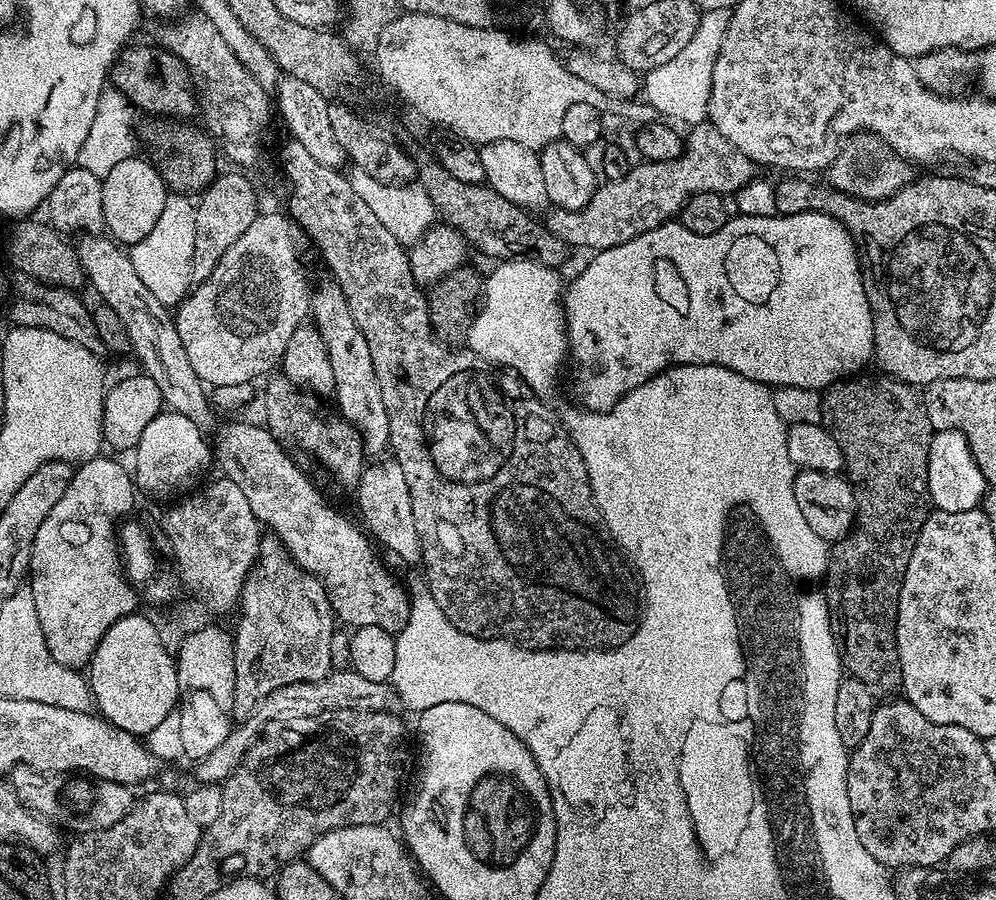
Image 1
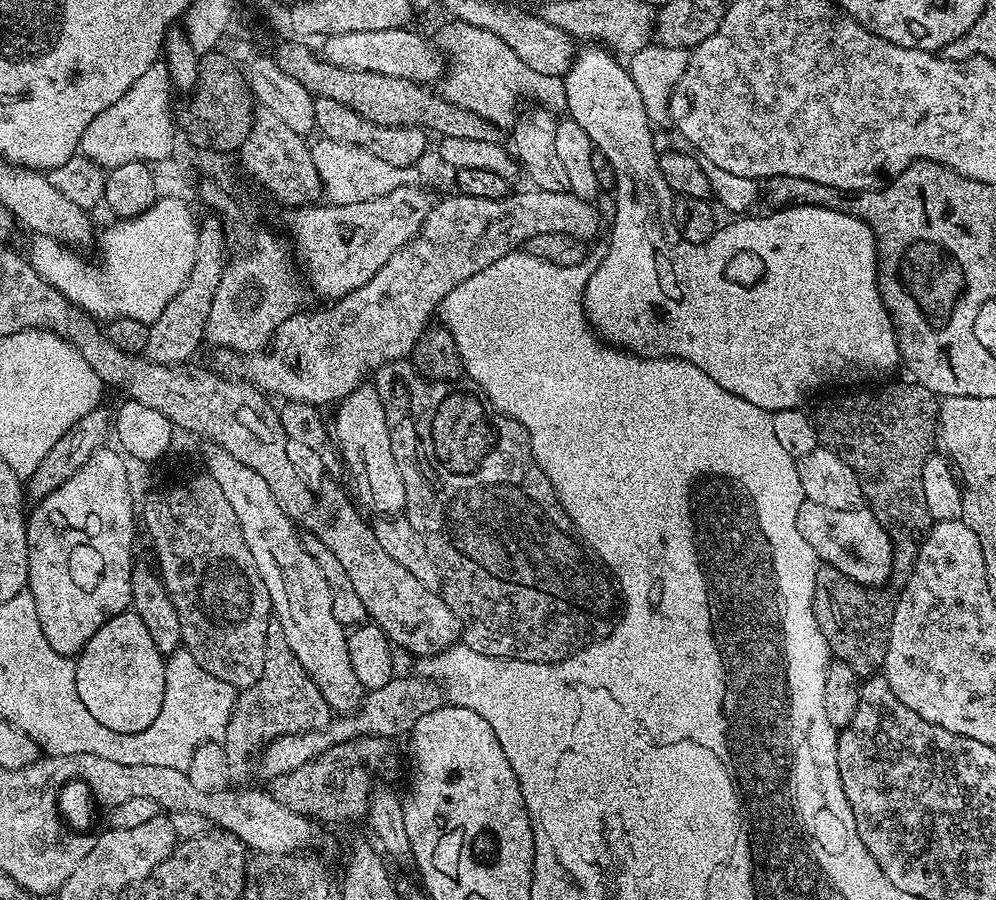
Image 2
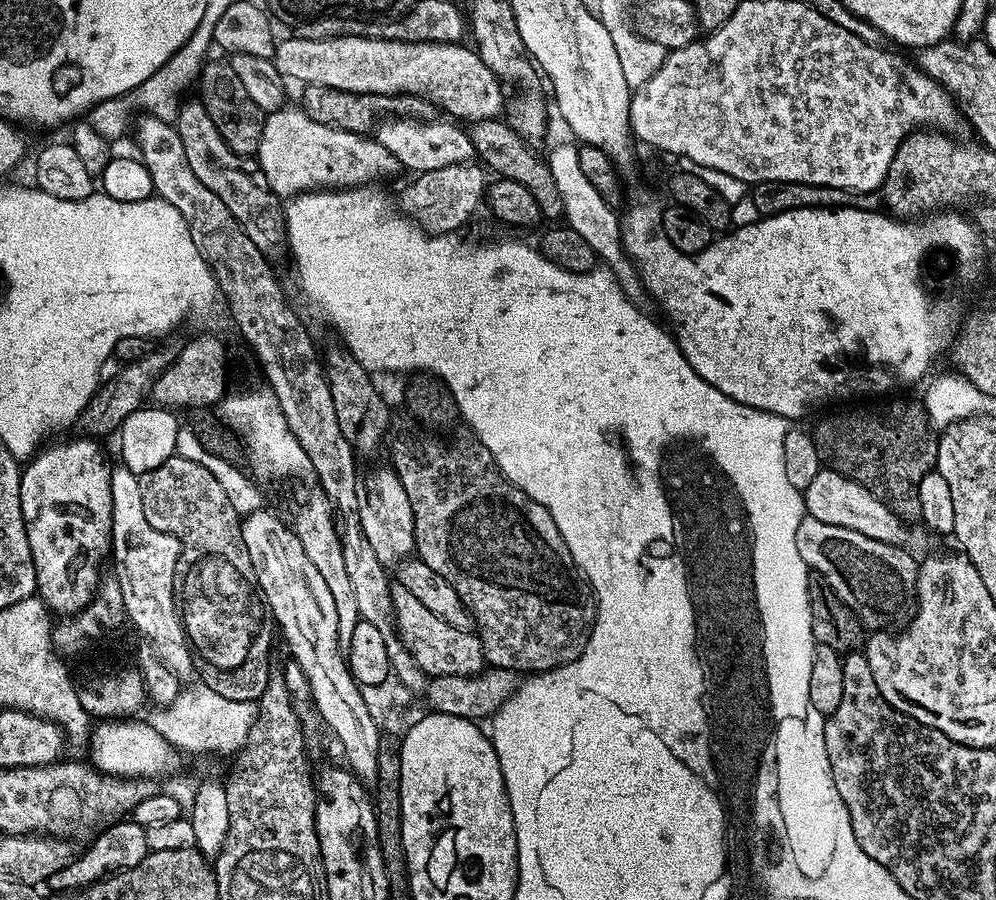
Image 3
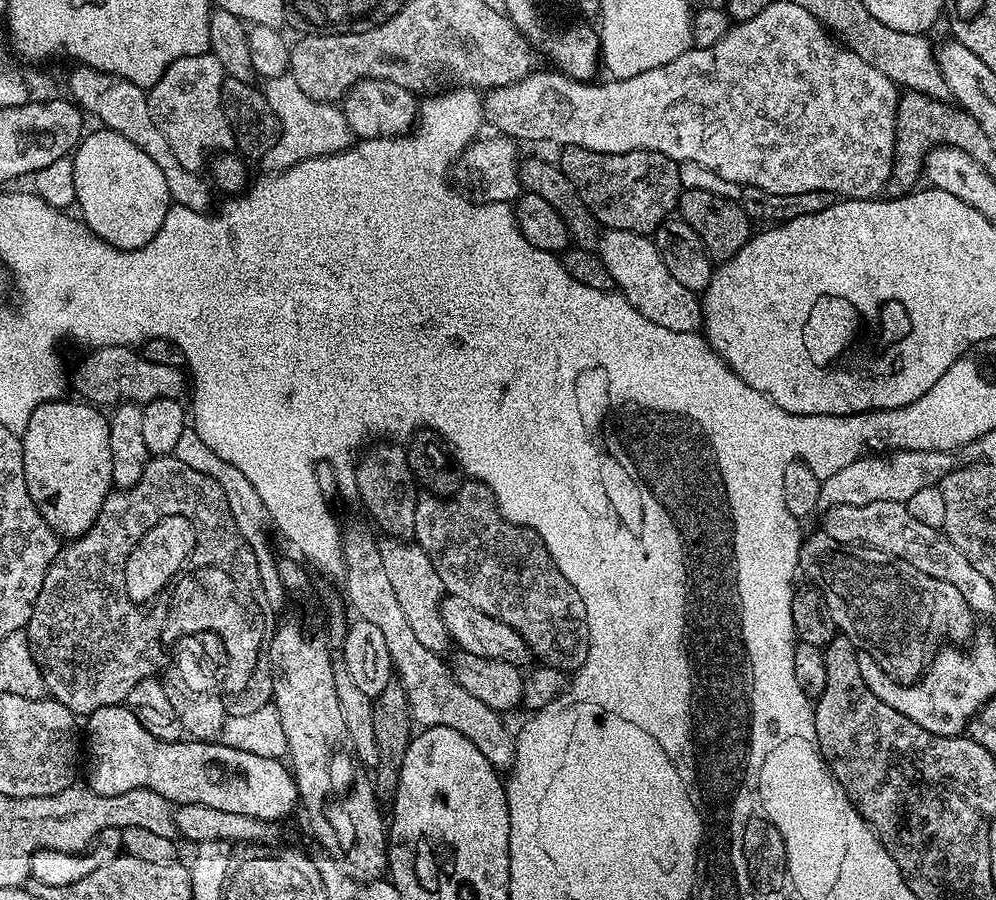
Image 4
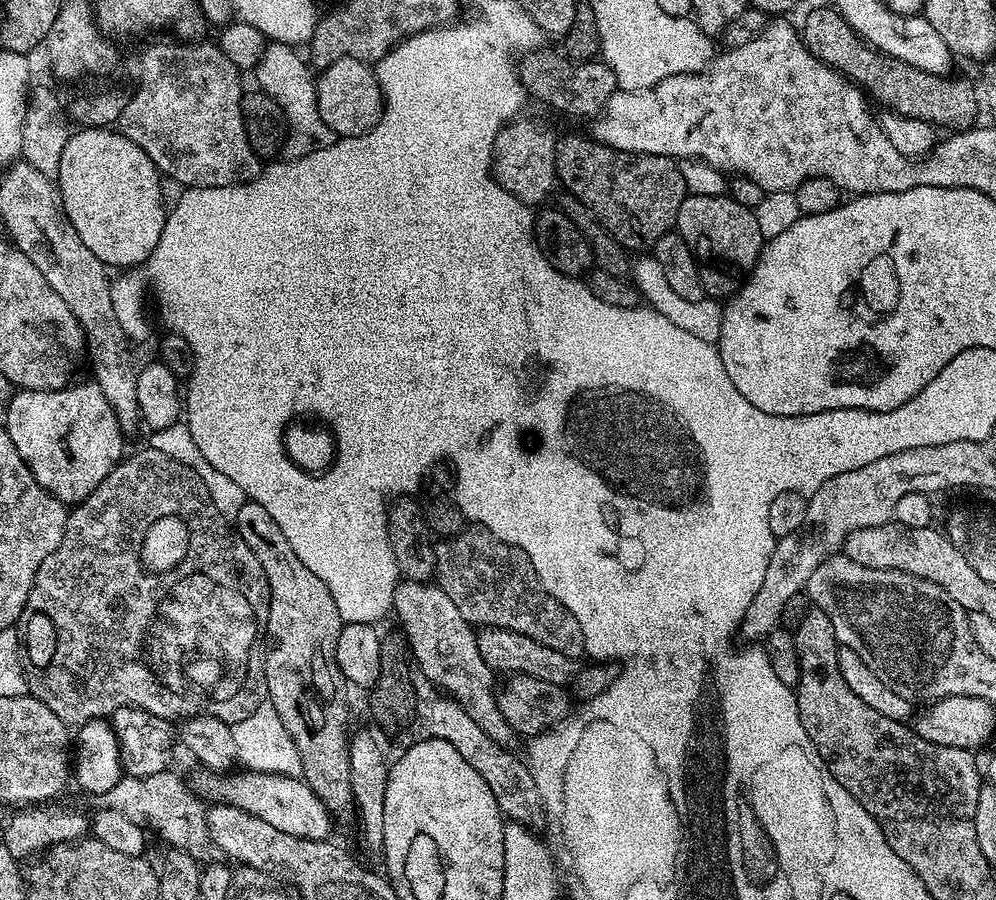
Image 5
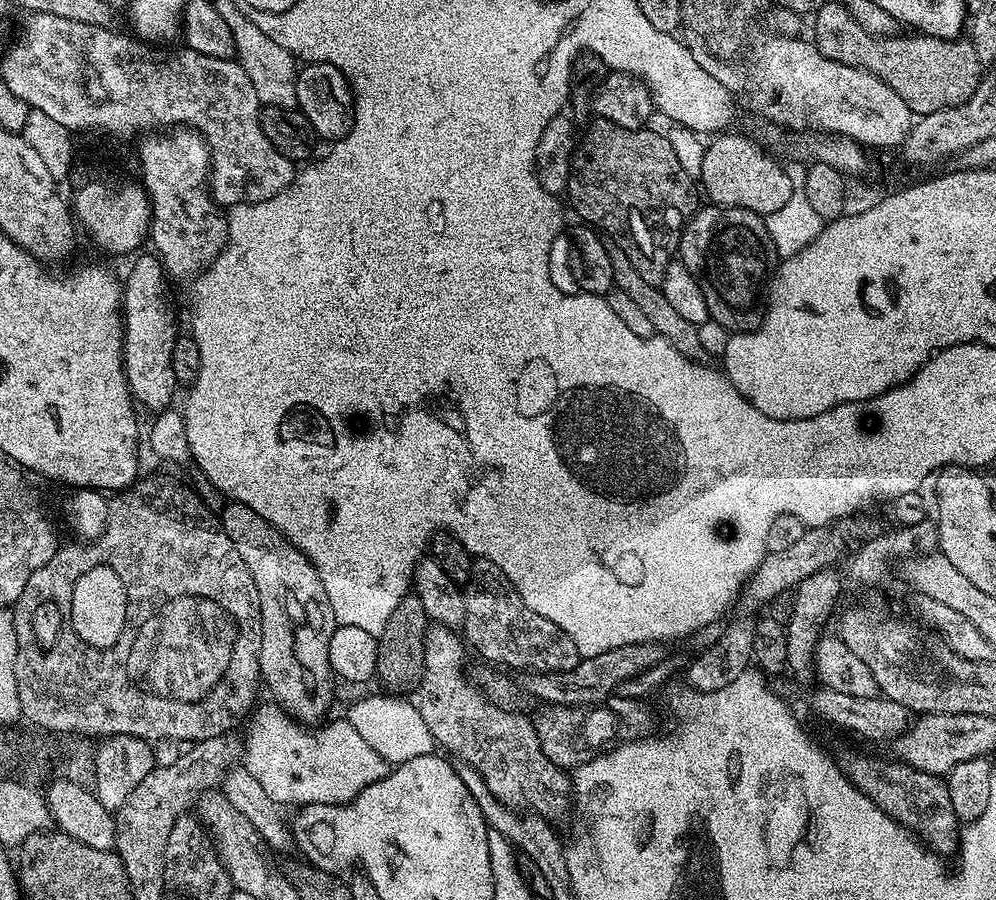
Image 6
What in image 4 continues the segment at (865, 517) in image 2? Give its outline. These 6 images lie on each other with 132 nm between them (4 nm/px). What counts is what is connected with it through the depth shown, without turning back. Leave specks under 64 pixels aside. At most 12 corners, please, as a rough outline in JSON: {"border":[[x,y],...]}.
{"border":[[803,537],[839,635],[900,684],[974,634],[950,582],[877,548]]}

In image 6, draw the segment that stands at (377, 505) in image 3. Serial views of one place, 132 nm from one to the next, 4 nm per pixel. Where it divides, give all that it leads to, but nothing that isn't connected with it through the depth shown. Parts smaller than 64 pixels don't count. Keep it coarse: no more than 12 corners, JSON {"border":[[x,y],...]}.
{"border":[[453,629],[424,634],[418,707],[445,753],[513,810],[563,818],[572,777],[531,719],[464,677]]}

